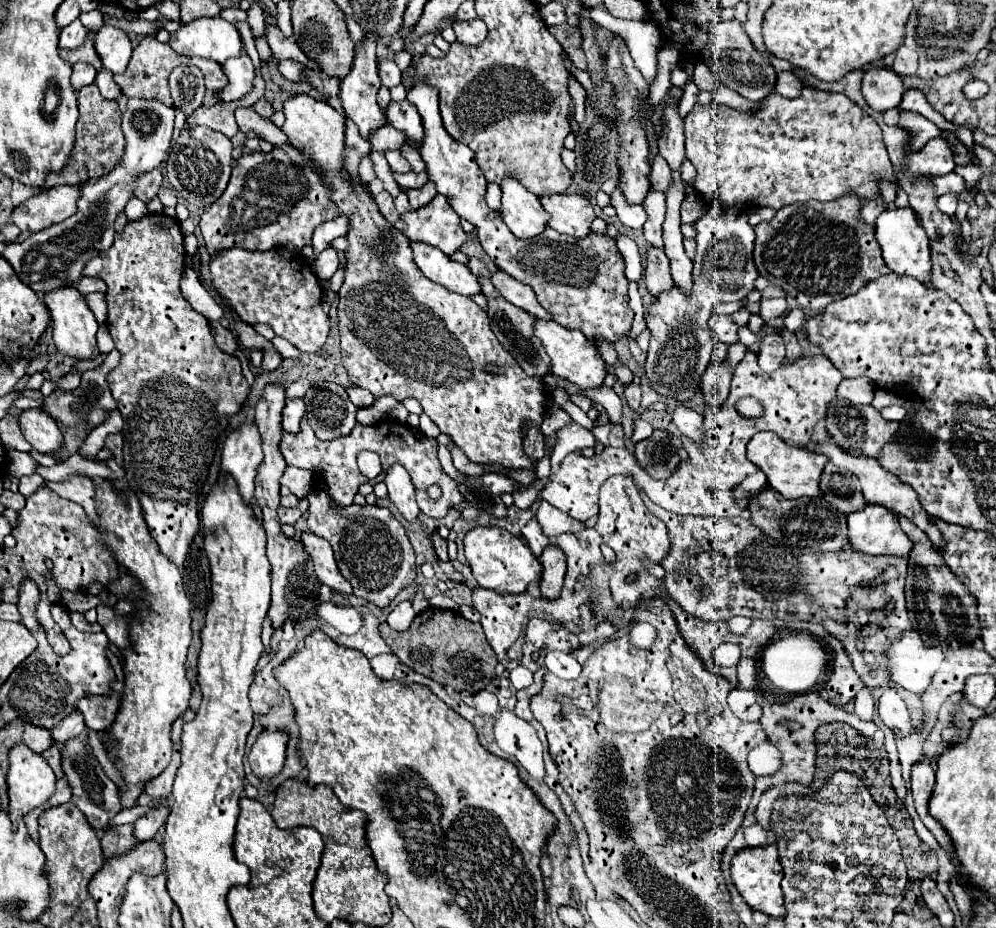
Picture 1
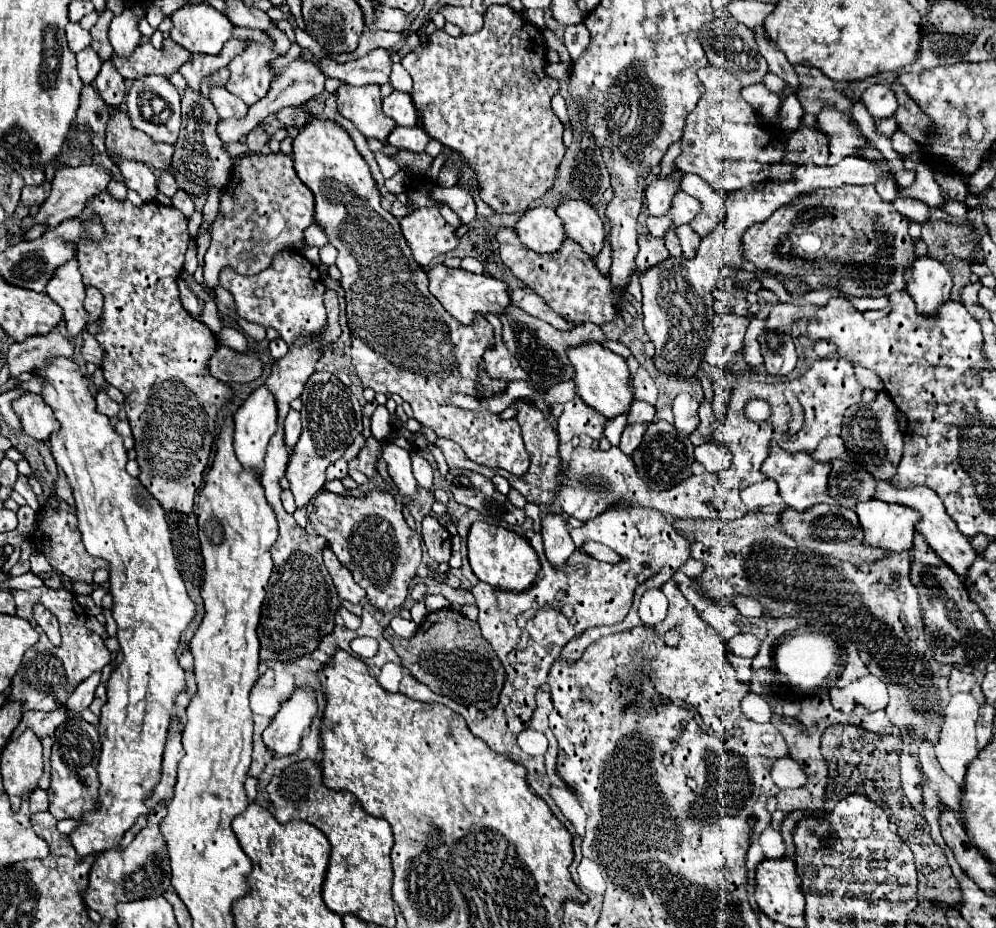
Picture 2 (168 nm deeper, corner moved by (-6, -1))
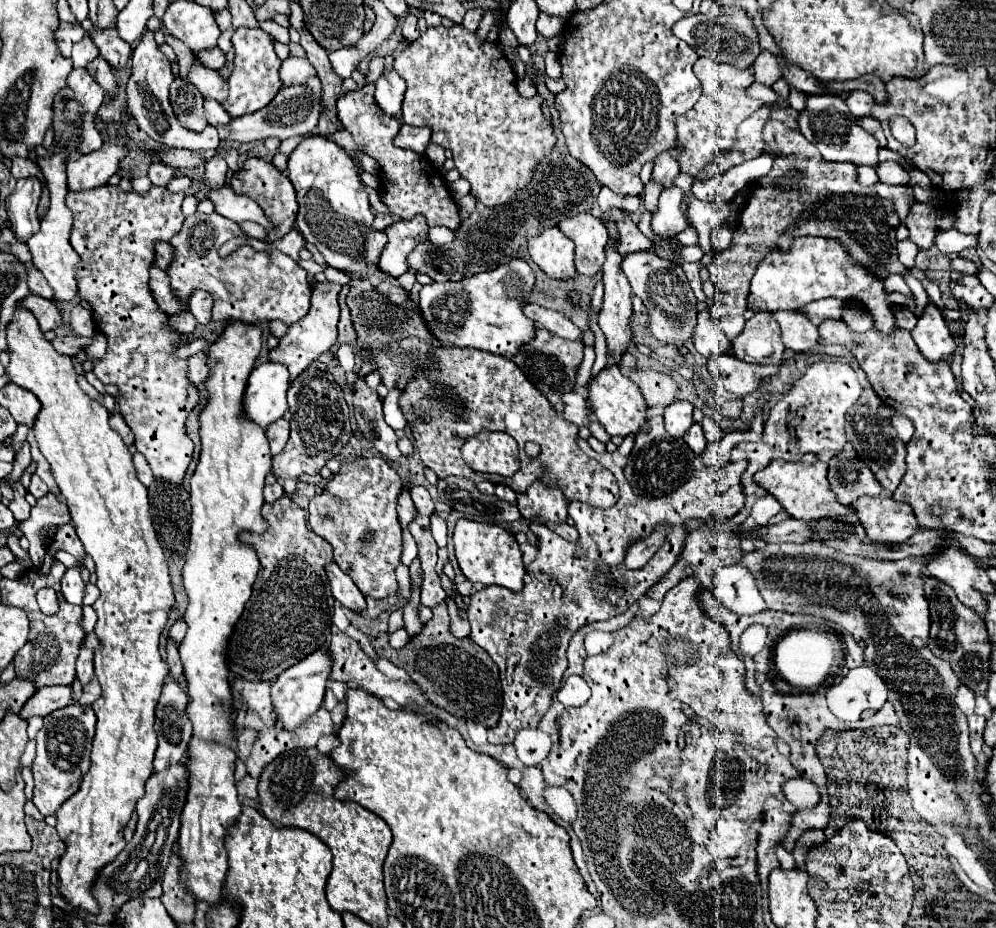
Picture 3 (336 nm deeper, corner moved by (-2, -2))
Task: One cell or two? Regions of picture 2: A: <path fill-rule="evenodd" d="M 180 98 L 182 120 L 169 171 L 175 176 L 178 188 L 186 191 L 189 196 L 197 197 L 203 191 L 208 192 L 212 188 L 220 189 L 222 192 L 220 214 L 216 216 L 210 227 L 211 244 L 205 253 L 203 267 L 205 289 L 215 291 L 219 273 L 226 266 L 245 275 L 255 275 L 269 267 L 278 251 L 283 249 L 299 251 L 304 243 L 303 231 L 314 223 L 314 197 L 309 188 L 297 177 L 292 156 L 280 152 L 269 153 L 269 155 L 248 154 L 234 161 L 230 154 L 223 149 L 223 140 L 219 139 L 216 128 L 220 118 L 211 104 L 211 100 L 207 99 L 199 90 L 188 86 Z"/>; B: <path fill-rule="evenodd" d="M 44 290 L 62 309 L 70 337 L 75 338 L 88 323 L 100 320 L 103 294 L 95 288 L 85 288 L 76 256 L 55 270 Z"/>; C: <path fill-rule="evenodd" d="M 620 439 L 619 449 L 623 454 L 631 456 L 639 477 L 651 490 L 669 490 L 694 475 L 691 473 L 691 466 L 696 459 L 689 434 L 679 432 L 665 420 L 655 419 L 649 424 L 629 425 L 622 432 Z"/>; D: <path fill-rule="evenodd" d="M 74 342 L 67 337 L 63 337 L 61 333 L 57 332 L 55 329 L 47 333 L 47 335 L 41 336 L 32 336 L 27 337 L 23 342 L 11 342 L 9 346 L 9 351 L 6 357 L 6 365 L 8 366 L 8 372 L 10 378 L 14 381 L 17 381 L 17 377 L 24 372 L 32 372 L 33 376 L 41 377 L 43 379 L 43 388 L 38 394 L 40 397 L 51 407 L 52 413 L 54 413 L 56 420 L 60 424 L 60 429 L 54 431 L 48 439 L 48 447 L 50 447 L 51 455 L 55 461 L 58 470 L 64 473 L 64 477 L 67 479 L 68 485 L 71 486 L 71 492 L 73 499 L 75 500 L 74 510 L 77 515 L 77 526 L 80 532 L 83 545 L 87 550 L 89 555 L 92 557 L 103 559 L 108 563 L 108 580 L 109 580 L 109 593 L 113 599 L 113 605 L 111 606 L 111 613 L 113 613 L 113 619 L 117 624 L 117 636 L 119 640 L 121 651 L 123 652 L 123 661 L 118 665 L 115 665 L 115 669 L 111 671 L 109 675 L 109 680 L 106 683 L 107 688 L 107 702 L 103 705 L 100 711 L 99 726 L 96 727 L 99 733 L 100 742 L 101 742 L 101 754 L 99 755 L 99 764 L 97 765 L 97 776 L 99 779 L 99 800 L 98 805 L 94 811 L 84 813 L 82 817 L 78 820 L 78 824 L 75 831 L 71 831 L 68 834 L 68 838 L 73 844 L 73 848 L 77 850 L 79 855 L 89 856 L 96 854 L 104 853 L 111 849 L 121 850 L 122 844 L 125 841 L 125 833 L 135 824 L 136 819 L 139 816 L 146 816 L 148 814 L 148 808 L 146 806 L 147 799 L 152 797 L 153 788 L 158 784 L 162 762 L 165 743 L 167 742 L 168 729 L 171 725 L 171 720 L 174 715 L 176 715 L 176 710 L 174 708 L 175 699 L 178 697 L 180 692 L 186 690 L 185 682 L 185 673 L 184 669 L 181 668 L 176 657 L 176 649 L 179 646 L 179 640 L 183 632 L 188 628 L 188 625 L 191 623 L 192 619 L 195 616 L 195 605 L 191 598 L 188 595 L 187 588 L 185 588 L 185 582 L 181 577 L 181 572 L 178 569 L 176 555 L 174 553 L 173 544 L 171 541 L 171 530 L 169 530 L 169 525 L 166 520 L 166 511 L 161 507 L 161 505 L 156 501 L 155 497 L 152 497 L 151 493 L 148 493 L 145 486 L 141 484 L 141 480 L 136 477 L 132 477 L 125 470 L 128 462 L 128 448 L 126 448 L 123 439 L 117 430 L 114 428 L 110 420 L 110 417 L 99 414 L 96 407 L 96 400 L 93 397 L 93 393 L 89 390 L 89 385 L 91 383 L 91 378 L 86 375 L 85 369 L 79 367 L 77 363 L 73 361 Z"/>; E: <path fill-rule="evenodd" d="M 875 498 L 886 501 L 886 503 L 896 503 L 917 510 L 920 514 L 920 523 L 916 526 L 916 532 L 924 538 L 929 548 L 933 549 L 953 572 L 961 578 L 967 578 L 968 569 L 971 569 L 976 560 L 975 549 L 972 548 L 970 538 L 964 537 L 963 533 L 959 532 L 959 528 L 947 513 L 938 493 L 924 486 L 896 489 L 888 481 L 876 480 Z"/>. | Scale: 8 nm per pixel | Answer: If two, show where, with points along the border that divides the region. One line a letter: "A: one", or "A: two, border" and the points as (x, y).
A: two, border (235, 161), (230, 178), (221, 191)
B: two, border (86, 288), (82, 306), (87, 313), (86, 320), (88, 322)
C: two, border (648, 424), (640, 442), (631, 455)
D: two, border (72, 358), (54, 355), (32, 371)
E: one

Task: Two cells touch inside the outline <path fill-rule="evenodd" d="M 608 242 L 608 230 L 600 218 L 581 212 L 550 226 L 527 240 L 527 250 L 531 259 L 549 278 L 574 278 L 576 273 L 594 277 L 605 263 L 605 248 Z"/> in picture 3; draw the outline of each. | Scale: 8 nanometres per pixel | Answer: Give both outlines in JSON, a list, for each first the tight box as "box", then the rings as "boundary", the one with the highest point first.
[{"box":[558,212,608,277],"boundary":[[[581,212],[558,223],[563,235],[571,238],[575,245],[574,263],[576,273],[594,277],[605,263],[605,248],[608,230],[600,218]]]},{"box":[527,226,575,278],"boundary":[[[550,226],[527,240],[527,250],[531,259],[549,278],[574,278],[575,245],[571,238],[563,235],[558,226]]]}]

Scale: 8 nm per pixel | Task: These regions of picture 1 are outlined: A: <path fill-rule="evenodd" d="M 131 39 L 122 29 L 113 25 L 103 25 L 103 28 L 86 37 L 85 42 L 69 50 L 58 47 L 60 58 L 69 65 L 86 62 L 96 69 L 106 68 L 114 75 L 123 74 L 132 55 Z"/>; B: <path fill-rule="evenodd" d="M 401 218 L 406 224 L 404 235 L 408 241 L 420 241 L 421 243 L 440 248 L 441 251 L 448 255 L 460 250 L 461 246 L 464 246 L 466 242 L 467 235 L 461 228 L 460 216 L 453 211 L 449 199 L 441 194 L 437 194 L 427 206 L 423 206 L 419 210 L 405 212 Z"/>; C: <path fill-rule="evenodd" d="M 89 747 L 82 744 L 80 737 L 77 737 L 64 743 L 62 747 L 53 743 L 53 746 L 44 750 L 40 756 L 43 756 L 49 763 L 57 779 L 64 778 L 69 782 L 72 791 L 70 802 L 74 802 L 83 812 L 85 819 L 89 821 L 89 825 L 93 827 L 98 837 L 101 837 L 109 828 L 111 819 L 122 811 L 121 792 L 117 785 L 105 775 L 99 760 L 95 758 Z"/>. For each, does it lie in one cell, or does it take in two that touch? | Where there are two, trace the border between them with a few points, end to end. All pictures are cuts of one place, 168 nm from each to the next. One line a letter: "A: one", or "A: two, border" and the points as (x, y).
A: two, border (95, 32), (93, 34), (93, 47), (103, 67)
B: one
C: two, border (61, 747), (61, 769), (64, 777)

